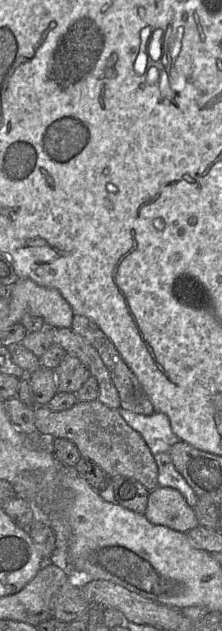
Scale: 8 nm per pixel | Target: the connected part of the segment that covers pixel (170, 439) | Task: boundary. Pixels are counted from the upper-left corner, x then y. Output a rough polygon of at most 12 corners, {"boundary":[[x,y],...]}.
{"boundary":[[117,411],[141,435],[152,455],[168,453],[181,441],[169,418]]}

